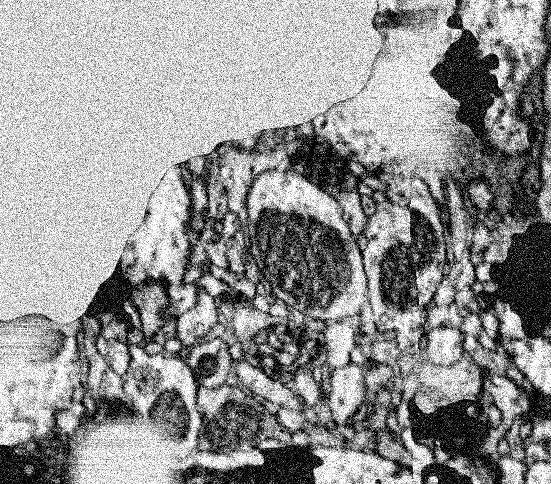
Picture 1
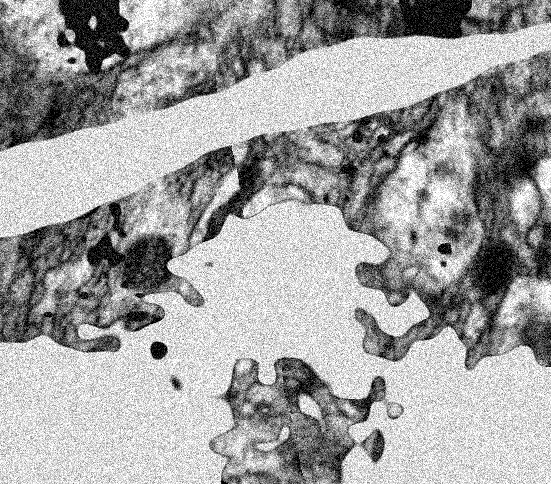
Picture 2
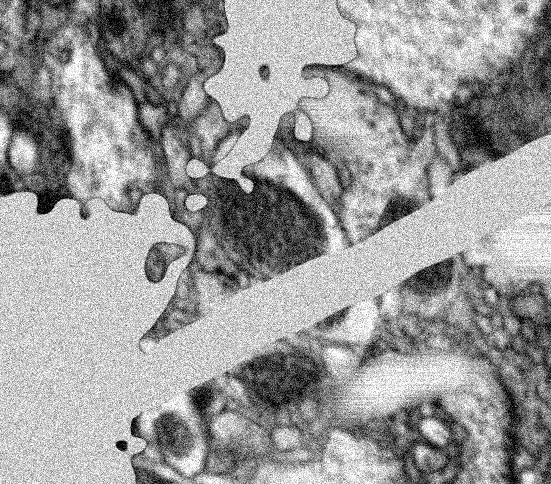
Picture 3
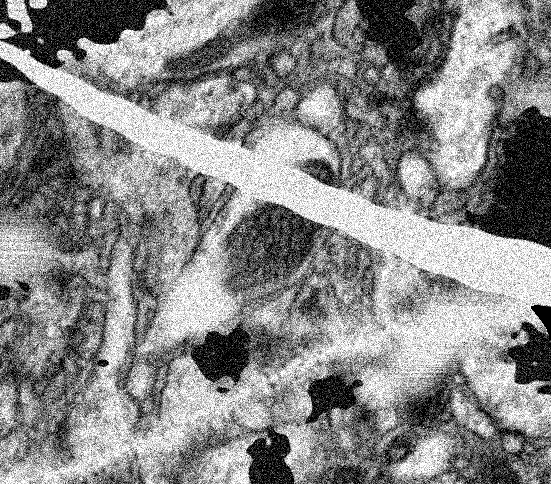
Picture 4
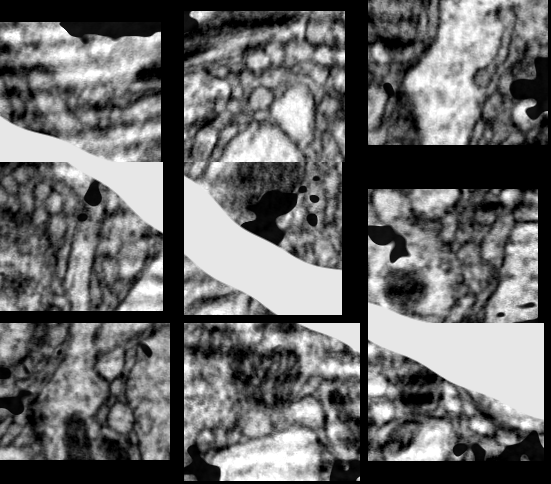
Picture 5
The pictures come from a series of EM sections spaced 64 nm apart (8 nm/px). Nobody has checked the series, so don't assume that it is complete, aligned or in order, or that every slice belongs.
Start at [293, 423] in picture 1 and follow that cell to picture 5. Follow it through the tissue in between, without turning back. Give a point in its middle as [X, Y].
[254, 424]

